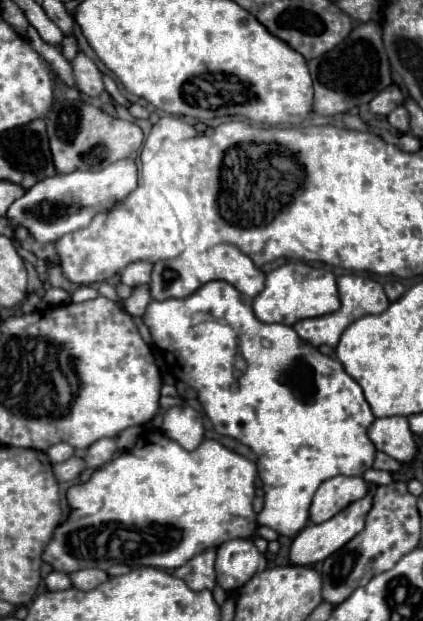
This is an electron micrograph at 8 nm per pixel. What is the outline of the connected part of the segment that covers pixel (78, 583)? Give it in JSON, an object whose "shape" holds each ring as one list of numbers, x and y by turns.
{"shape":[[76,571,70,575,72,583,76,589,80,591,92,591,92,587,98,587,100,583,106,583,108,581,108,573,106,571]]}

